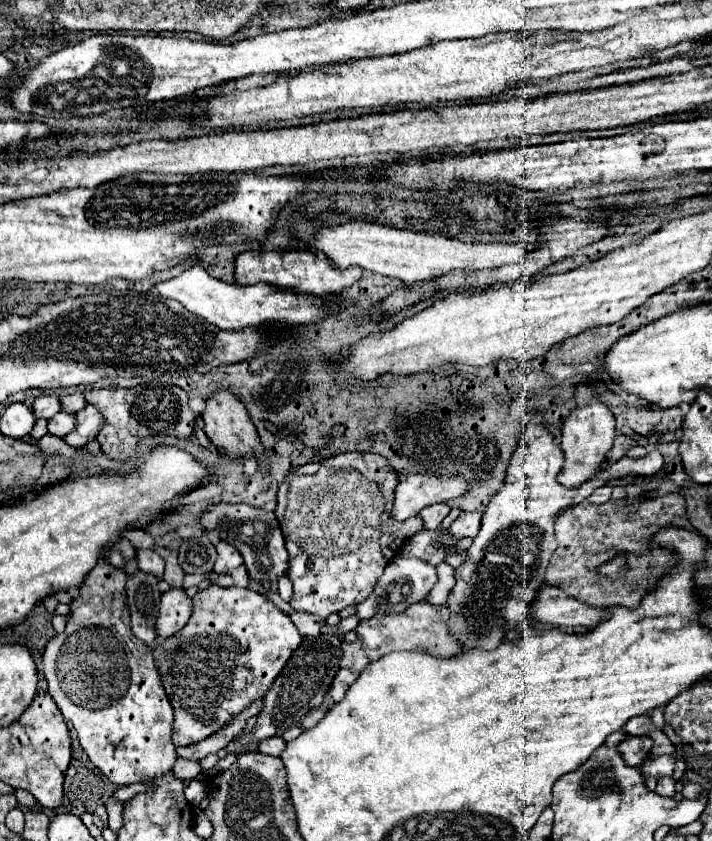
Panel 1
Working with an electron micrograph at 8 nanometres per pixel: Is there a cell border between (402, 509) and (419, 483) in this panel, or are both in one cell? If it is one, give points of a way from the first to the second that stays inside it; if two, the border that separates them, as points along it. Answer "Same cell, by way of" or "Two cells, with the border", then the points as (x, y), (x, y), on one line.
Same cell, by way of (405, 494)

